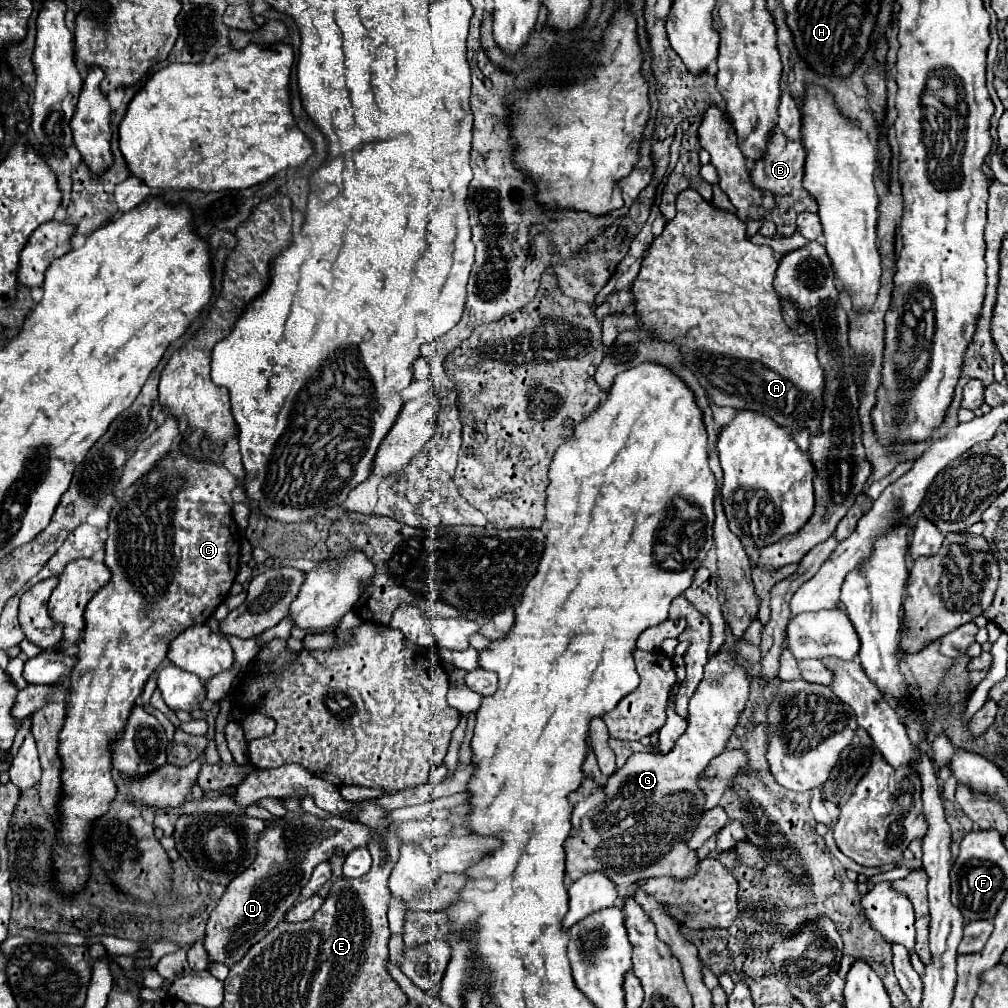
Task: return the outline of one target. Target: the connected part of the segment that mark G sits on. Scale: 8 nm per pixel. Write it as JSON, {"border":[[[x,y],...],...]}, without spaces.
{"border":[[[722,648],[716,656],[708,660],[704,668],[704,680],[700,682],[696,694],[690,700],[688,728],[678,738],[670,754],[630,756],[628,762],[608,778],[604,786],[606,800],[600,802],[594,810],[590,810],[580,820],[580,828],[572,830],[572,834],[566,838],[566,876],[570,880],[578,880],[582,874],[588,872],[602,872],[616,884],[620,892],[624,892],[624,888],[644,878],[662,878],[662,876],[686,878],[698,870],[696,852],[688,850],[686,846],[686,840],[692,836],[696,822],[702,818],[700,806],[704,806],[704,794],[696,786],[696,776],[702,774],[704,766],[708,766],[712,758],[716,758],[726,750],[726,744],[738,722],[738,716],[746,706],[748,694],[750,694],[748,674],[744,674],[744,670],[740,670],[740,666],[736,666],[736,662]]]}

